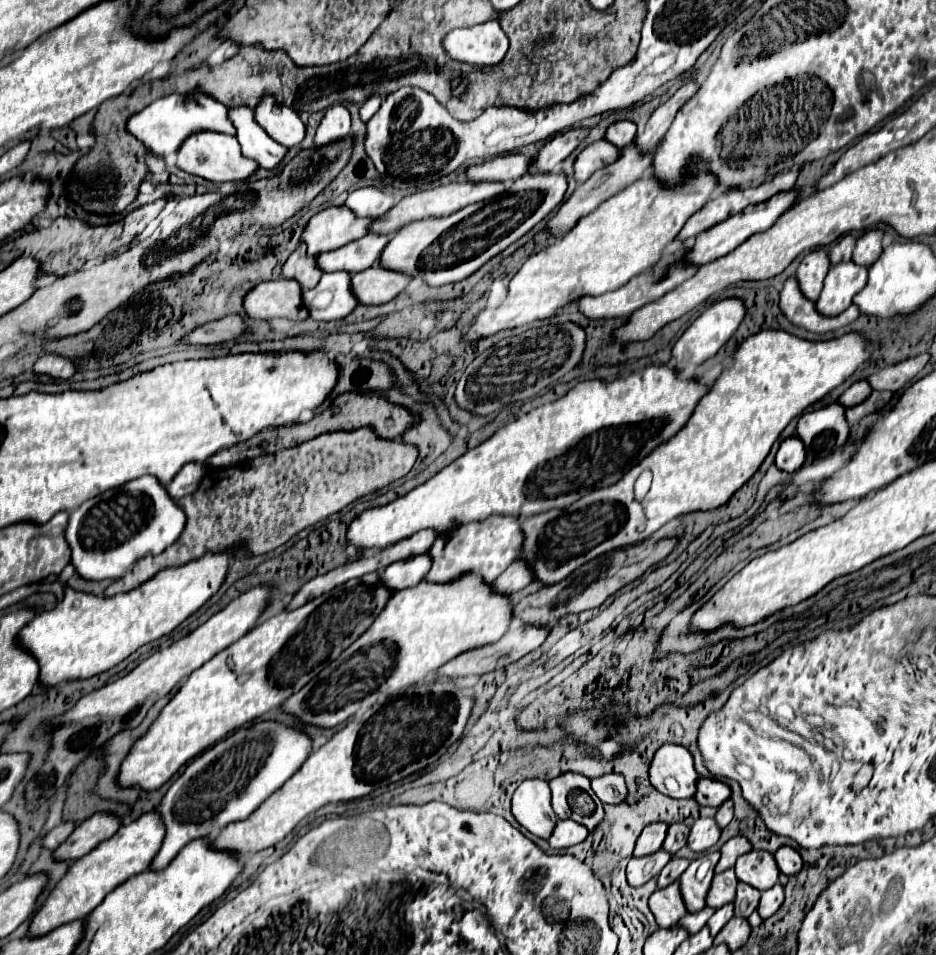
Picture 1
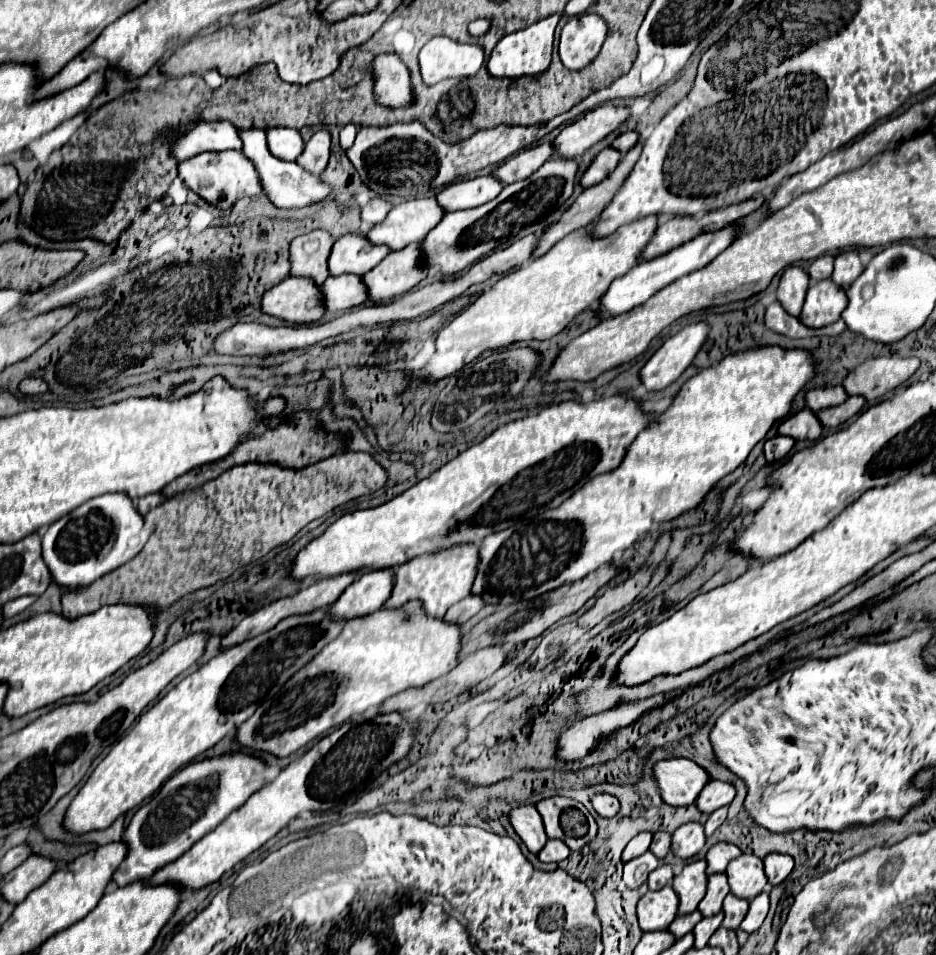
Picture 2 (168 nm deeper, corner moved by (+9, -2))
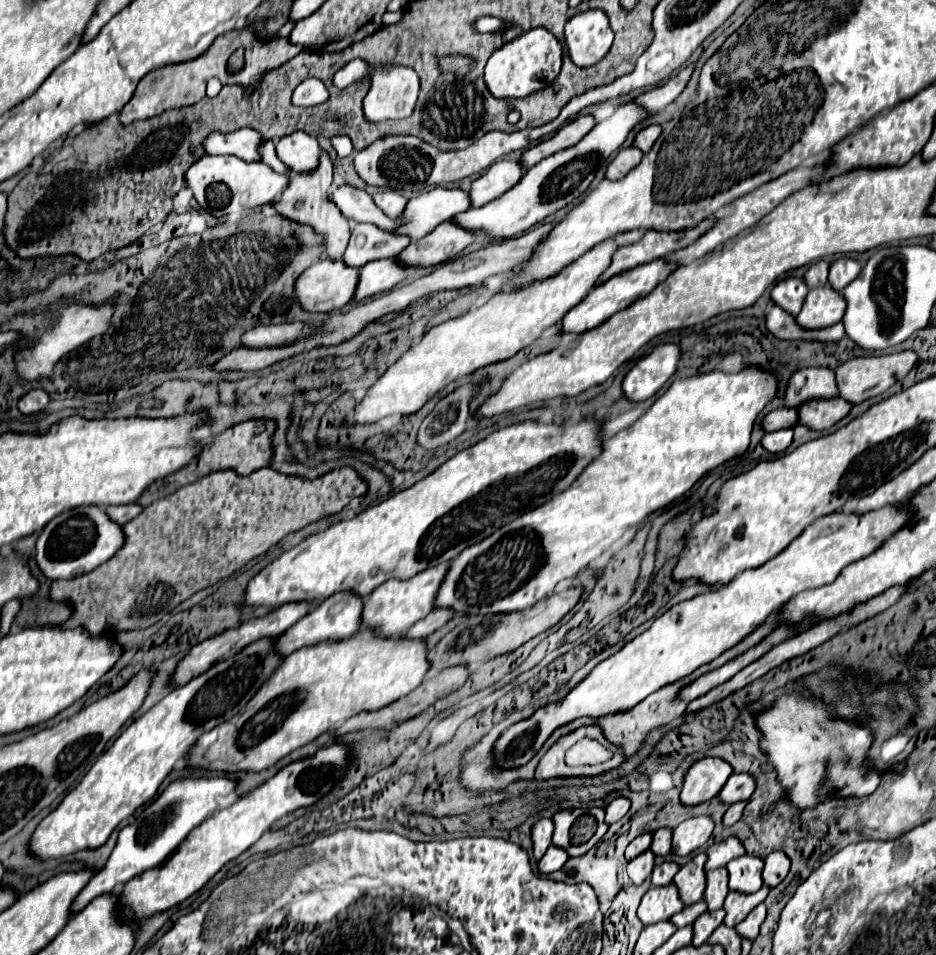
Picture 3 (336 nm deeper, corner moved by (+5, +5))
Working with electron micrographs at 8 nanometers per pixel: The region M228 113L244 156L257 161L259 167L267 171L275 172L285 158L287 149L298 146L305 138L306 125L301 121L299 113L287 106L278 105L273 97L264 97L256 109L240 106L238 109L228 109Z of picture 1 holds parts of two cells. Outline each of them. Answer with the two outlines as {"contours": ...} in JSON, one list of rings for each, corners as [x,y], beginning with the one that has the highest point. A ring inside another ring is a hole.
{"contours":[[[[264,97],[254,109],[255,119],[265,132],[287,149],[298,146],[305,138],[306,125],[296,110],[278,105],[273,97]]],[[[240,106],[228,109],[228,113],[244,156],[257,161],[260,168],[275,172],[285,158],[287,148],[273,140],[257,123],[254,109]]]]}

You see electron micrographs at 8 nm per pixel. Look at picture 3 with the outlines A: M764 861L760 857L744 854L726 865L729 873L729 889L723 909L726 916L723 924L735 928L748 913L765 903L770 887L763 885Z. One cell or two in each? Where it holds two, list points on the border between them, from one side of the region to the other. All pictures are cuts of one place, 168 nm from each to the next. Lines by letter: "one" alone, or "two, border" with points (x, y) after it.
A: two, border (763, 885), (754, 892), (749, 893), (731, 890)

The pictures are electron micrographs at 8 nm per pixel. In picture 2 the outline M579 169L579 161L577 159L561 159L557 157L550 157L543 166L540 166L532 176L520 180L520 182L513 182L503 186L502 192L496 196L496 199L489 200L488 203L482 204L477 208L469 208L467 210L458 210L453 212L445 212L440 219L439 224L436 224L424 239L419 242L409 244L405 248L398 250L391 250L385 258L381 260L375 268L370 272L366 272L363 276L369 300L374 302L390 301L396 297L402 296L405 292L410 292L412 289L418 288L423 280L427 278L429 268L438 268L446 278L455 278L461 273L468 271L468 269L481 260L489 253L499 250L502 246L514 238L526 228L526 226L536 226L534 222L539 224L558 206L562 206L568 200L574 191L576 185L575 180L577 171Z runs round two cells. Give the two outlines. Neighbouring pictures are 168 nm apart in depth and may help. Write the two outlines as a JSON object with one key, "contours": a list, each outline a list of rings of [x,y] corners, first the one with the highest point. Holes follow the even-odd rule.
{"contours":[[[[550,157],[532,176],[525,178],[525,180],[520,180],[520,182],[513,182],[503,186],[502,192],[496,196],[496,199],[489,200],[488,203],[482,204],[477,208],[445,212],[439,224],[436,224],[421,240],[421,252],[423,257],[425,257],[427,268],[436,267],[444,277],[455,278],[461,273],[468,271],[477,260],[481,260],[489,253],[499,250],[499,246],[502,246],[503,241],[506,244],[508,240],[514,238],[514,233],[518,236],[526,226],[534,227],[536,226],[534,222],[540,224],[552,210],[562,206],[572,196],[578,169],[579,161],[577,159],[565,160]]],[[[419,241],[402,249],[391,250],[375,268],[361,277],[369,300],[383,302],[418,288],[428,272]]]]}

